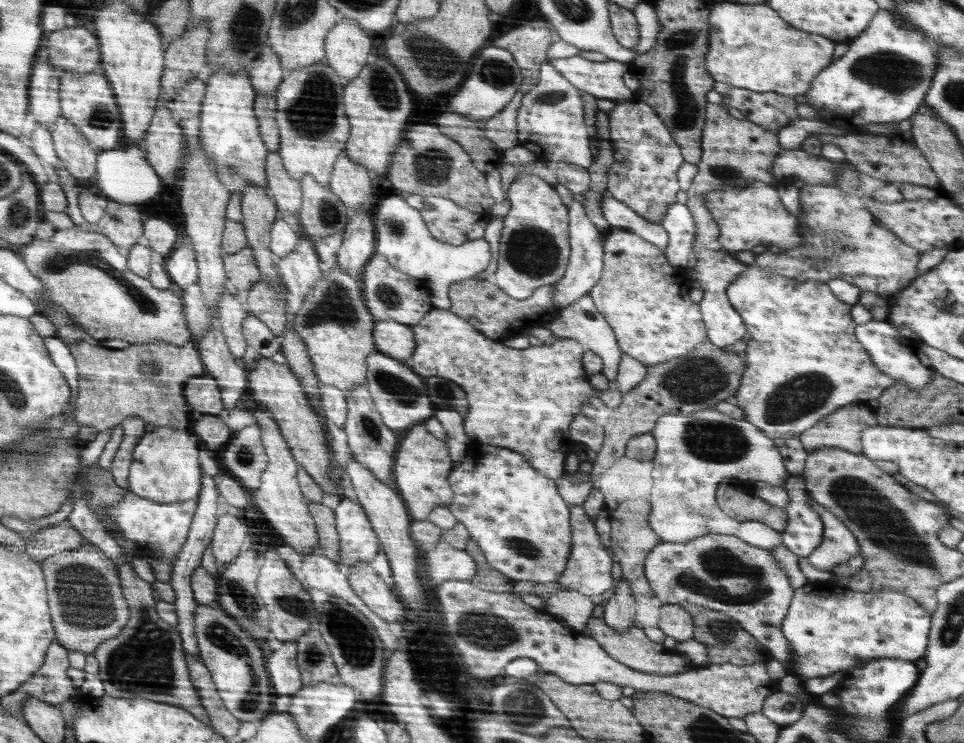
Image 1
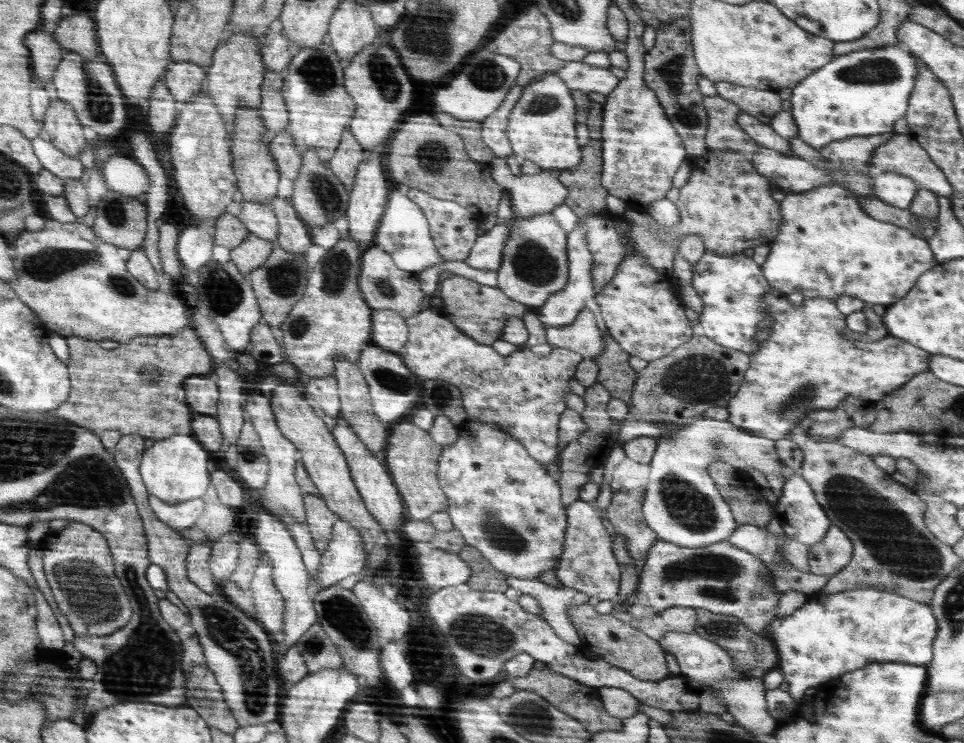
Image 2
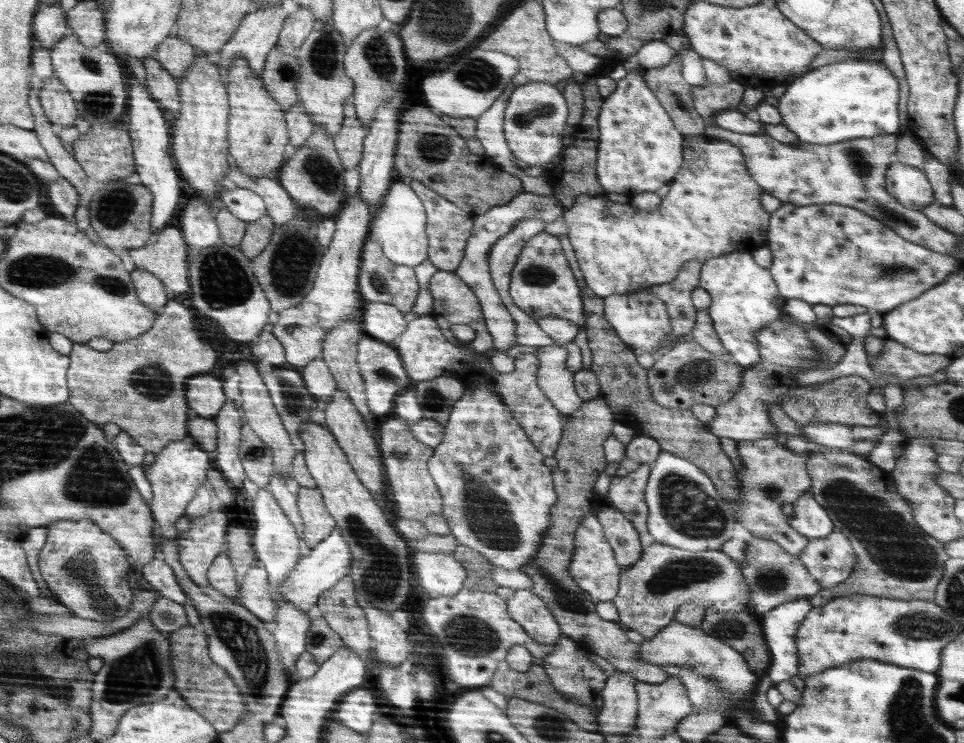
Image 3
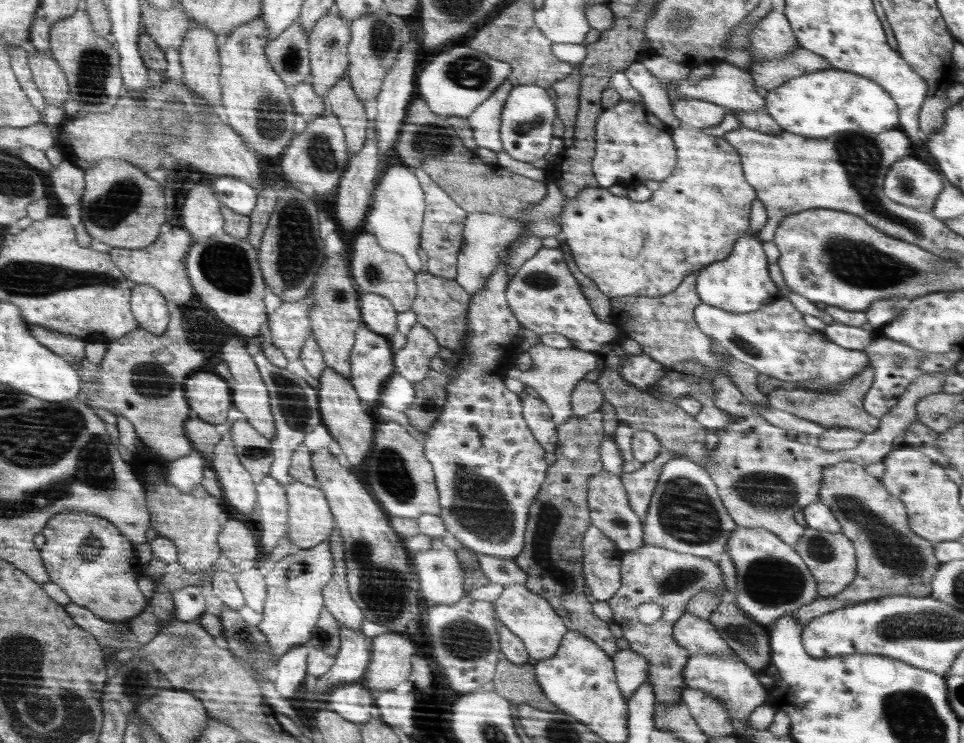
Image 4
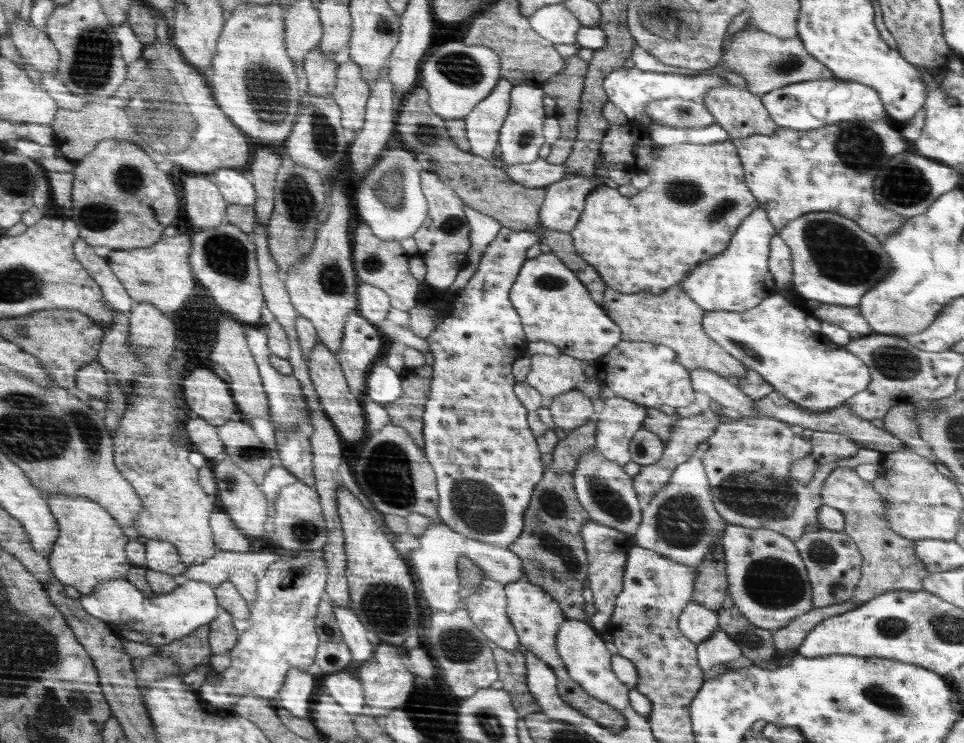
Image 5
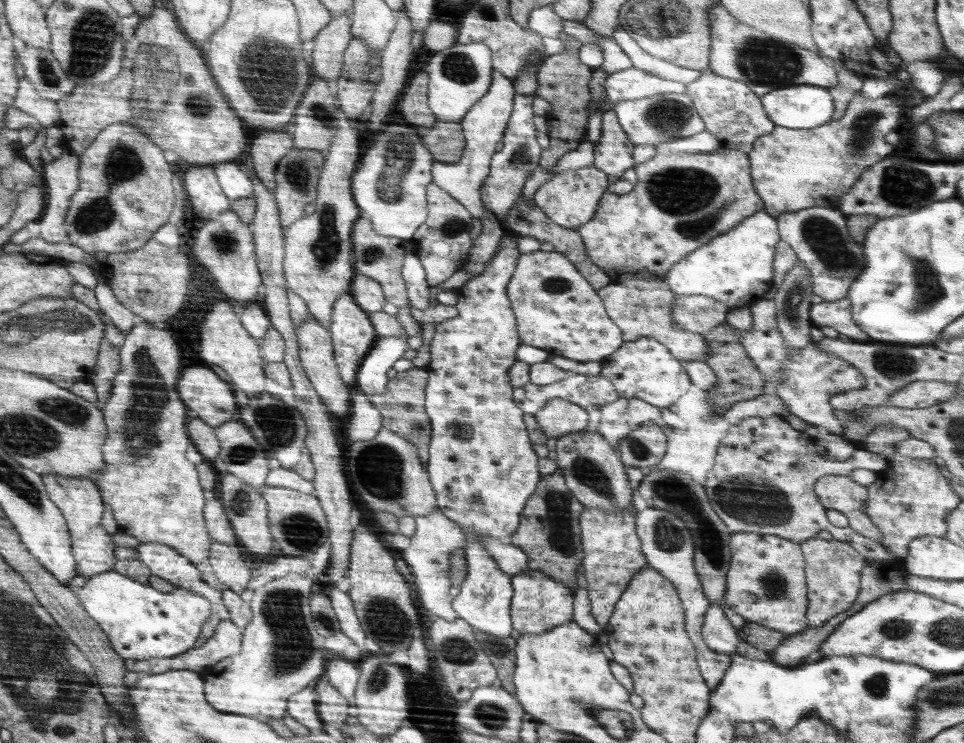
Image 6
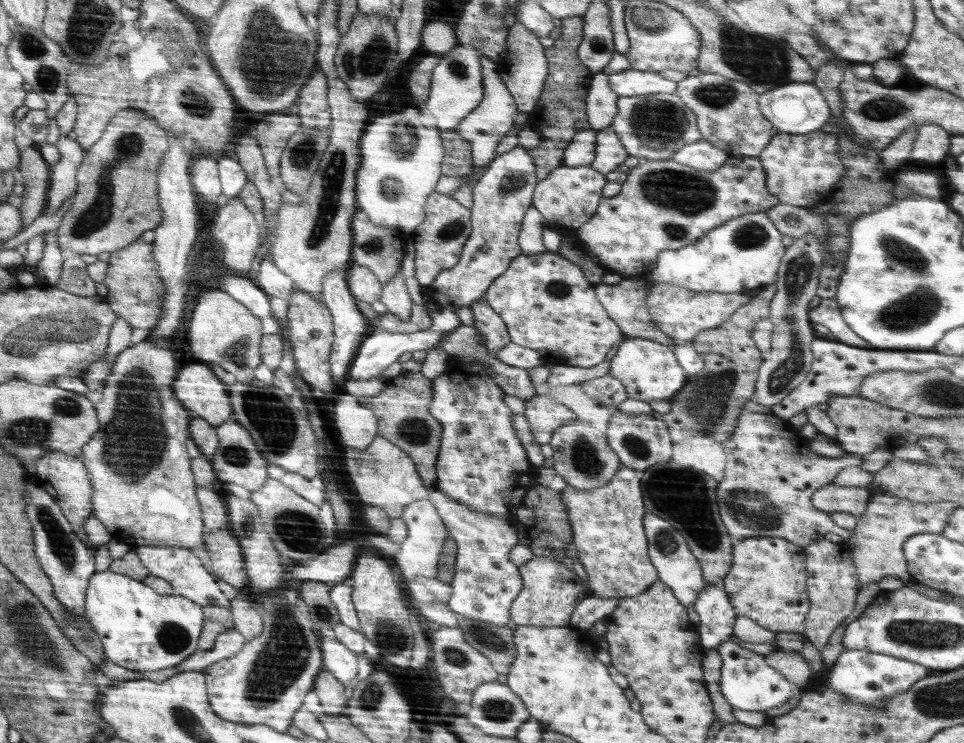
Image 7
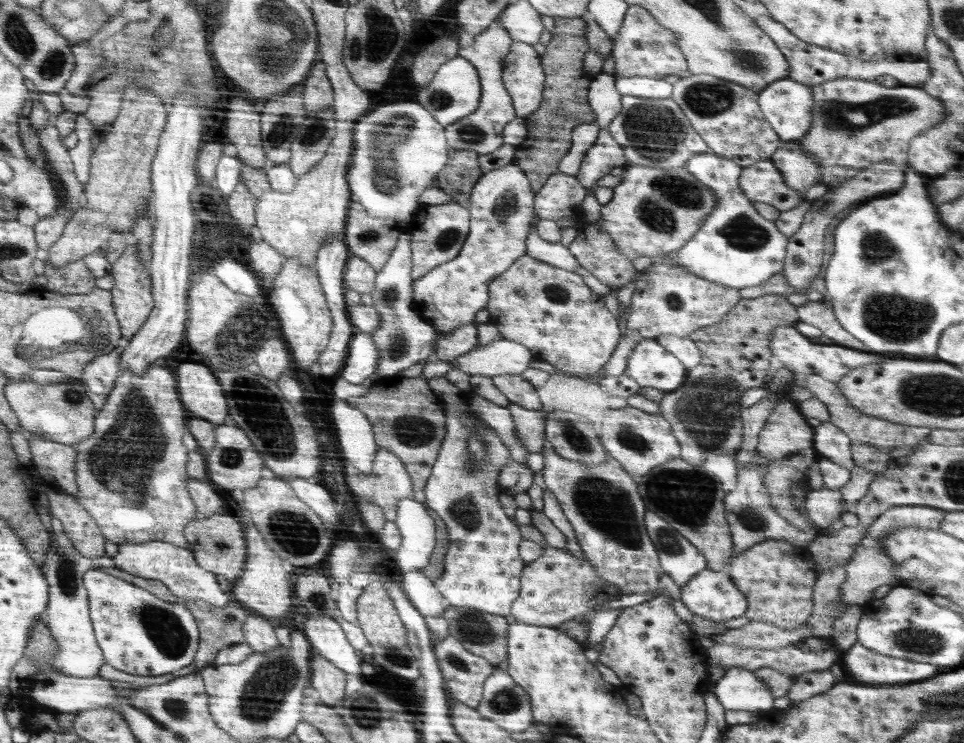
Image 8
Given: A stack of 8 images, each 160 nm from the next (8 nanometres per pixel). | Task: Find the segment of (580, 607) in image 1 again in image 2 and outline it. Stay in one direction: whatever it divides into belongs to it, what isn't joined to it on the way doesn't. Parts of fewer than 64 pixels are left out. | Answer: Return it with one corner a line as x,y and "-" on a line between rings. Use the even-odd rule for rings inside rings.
507,575
507,583
510,588
519,590
521,594
532,595
540,602
541,616
558,636
571,642
574,646
581,646
574,623
570,620
568,609
571,606
587,604
589,596
572,587
550,586
540,579
518,578

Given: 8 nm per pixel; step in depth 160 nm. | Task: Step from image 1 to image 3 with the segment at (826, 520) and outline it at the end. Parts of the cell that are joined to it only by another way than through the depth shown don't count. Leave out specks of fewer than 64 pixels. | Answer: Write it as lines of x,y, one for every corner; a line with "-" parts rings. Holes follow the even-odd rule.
835,530
823,538
808,540
805,549
797,557
807,568
807,571
821,584
822,589
836,586
846,580
853,571
854,563
857,562
855,554
848,538

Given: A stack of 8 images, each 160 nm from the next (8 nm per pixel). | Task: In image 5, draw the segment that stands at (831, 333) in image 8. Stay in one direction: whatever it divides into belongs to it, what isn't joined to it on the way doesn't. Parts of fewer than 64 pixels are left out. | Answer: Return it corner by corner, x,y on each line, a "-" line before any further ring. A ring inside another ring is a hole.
822,303
820,307
811,313
822,322
830,322
863,336
874,334
869,322
860,314
858,308
848,308
840,305
827,305

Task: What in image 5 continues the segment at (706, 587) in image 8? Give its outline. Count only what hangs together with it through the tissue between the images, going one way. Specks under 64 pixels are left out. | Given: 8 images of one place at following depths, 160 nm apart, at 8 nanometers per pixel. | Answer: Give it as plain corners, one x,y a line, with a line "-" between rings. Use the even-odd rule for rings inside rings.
719,628
711,637
697,644
697,661
702,674
708,679
716,679
728,671
726,664
742,657
740,646

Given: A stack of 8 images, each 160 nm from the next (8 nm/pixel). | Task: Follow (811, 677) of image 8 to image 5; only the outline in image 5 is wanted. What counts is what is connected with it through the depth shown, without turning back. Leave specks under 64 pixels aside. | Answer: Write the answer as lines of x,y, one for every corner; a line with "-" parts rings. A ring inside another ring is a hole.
727,525
721,539
721,544
729,582
728,594
734,601
733,606
736,610
752,624
769,631
775,631
813,608
813,592
809,576
807,575
807,568
794,542
782,536
782,534
774,532
774,530

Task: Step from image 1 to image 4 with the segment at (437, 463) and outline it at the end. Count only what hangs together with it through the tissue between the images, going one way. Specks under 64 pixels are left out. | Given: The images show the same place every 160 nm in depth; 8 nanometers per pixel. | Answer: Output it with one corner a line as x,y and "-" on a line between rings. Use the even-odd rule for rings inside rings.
396,422
380,423
374,438
374,454
368,464
368,486
391,516
416,519
422,514
441,513
440,491
433,466
425,457
425,443
414,439

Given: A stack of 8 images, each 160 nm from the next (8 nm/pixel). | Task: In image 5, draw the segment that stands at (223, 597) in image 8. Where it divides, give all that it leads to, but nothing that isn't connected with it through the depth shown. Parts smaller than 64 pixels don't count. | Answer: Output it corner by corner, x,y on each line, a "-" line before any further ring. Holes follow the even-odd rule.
148,540
144,548
144,566
147,569
174,575
177,579
186,570
187,566
181,561
180,552
172,544

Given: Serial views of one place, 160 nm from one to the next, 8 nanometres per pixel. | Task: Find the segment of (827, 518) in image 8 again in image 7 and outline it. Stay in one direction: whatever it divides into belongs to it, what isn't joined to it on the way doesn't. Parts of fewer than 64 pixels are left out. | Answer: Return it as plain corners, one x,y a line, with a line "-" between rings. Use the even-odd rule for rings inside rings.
832,482
817,488
811,501
818,510
828,514
848,512
858,520
863,516
871,497
872,494
866,487
840,486

